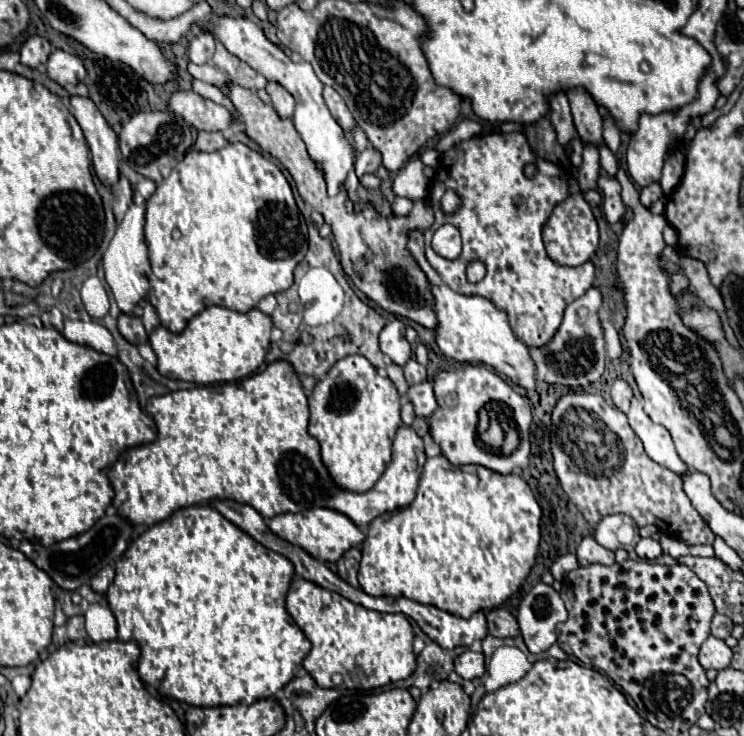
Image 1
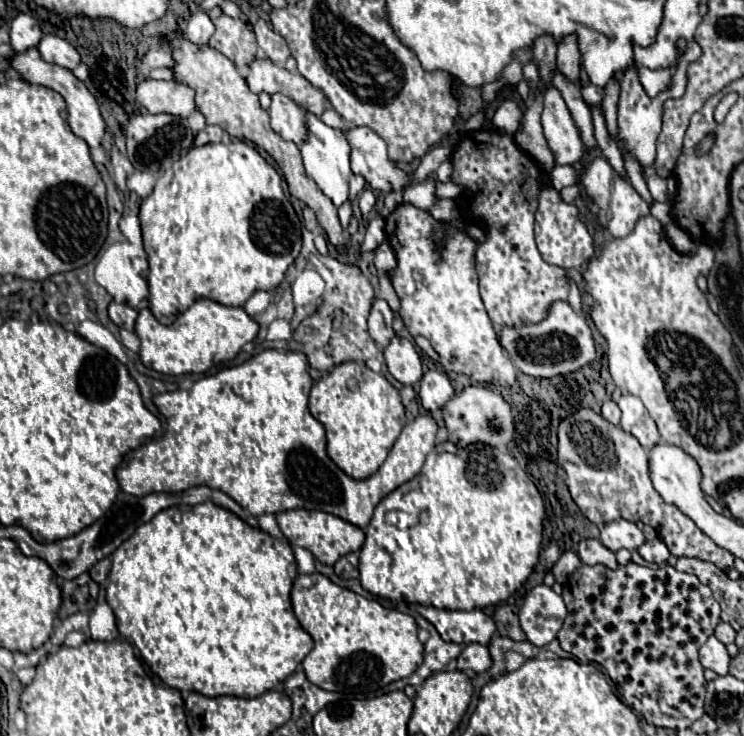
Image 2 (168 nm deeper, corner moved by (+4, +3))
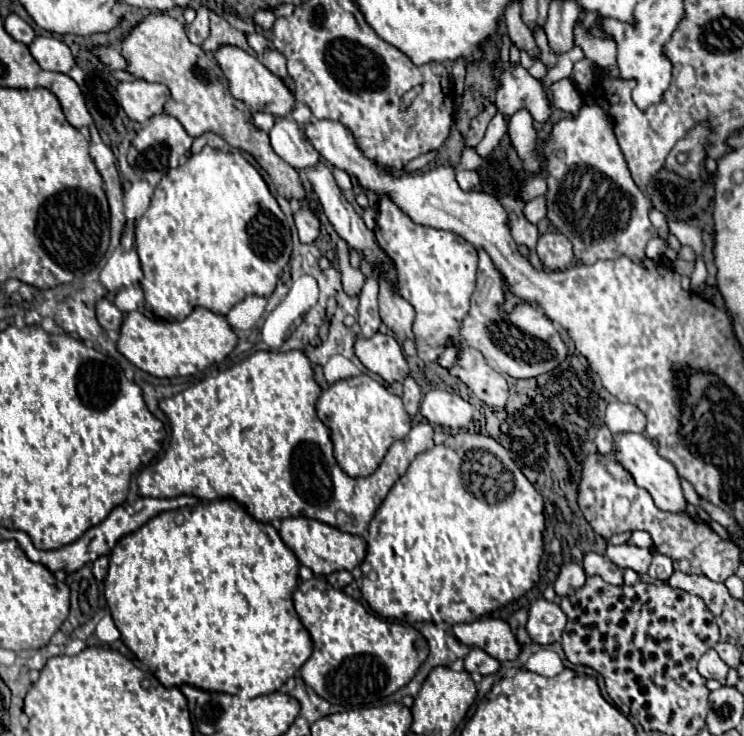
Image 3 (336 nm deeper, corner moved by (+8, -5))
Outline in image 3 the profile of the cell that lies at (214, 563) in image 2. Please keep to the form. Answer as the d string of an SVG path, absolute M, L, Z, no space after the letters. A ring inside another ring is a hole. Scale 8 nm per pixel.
M222 497L222 499L198 503L194 507L184 507L184 509L180 509L180 513L184 515L182 523L176 523L176 513L178 511L164 511L164 513L152 517L138 531L124 535L110 551L110 569L104 579L104 595L106 595L108 609L114 617L114 623L118 627L118 631L122 633L122 641L160 679L160 683L164 687L180 687L180 685L188 683L188 685L194 685L204 691L224 691L230 695L238 695L242 689L246 689L246 699L278 691L290 677L294 677L294 673L304 665L304 661L312 653L310 633L298 619L294 603L292 603L292 595L298 587L300 561L284 545L278 531L270 523L256 521L236 499Z

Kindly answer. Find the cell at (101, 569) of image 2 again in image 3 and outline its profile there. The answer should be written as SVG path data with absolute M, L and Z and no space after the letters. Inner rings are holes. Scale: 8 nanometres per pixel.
M102 555L102 557L98 557L96 561L94 561L94 577L96 577L96 581L102 581L104 579L104 575L108 573L108 555Z

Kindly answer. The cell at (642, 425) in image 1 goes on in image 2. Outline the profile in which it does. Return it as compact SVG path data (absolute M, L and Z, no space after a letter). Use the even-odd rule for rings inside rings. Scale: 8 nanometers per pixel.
M626 393L618 399L618 405L620 405L620 411L622 411L620 427L624 431L632 433L644 449L650 451L652 447L656 447L660 443L660 433L658 433L654 419L648 415L644 403L638 397Z

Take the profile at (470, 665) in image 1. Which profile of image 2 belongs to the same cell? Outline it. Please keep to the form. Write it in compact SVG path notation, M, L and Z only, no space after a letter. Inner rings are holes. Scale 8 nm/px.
M470 643L464 647L464 651L458 657L458 671L474 671L474 673L484 673L492 665L488 647L480 643Z

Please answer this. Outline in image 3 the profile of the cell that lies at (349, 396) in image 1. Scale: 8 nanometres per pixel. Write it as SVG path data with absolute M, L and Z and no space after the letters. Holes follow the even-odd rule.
M368 375L338 381L324 389L318 399L316 411L318 417L330 427L334 457L338 465L350 477L372 475L384 459L388 447L394 441L406 437L412 425L410 415L404 411L402 399Z

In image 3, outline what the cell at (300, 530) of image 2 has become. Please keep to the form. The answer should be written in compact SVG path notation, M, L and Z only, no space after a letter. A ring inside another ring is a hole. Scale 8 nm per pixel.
M306 517L284 519L280 525L280 537L294 551L298 561L314 571L314 575L330 575L330 573L342 571L342 569L352 571L366 557L366 541L362 537L344 533L344 531L330 527L316 519L306 519Z

